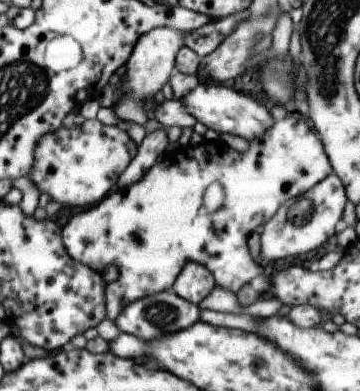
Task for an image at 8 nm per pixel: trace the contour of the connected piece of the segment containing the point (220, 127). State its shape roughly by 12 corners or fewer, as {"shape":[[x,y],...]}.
{"shape":[[199,80],[178,99],[218,134],[256,140],[274,121],[264,105]]}

